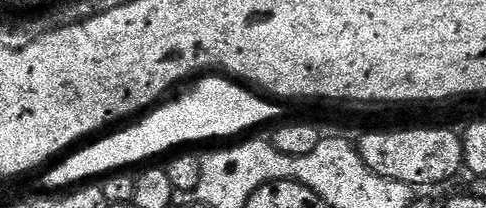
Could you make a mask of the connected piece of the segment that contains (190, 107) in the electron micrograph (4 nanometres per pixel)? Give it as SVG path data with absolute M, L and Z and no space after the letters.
M211 73L201 80L198 80L195 83L198 84L185 95L169 103L164 102L144 114L139 119L142 119L139 123L103 137L99 141L94 140L89 143L91 145L86 144L81 147L83 149L74 150L73 155L68 154L63 159L66 159L63 163L57 167L52 166L47 171L50 172L43 179L44 185L59 187L58 189L71 187L97 179L99 175L103 177L126 170L129 165L144 164L143 161L147 159L165 152L168 154L173 150L188 146L185 145L187 143L233 137L273 119L274 121L281 119L279 117L283 109L280 102L265 98L223 75Z

